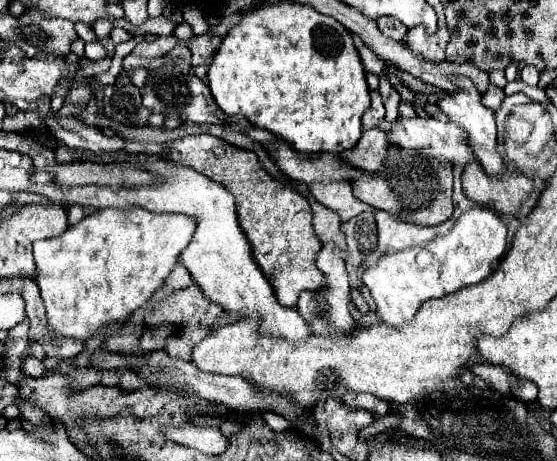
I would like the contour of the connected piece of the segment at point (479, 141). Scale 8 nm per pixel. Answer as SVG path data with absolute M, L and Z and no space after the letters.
M456 77L456 83L460 83L460 91L452 93L452 95L446 95L438 101L438 107L448 115L448 119L460 127L464 127L468 133L470 133L470 147L474 149L480 165L484 167L484 171L488 175L496 175L500 177L504 171L506 171L506 165L502 161L502 157L498 155L496 151L496 119L494 119L494 111L484 107L482 105L482 97L480 93L476 91L476 87L472 87L470 79L464 79L464 77Z

